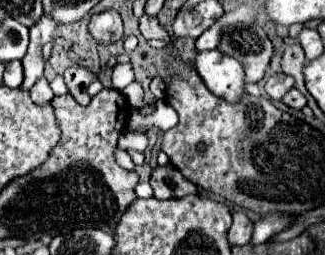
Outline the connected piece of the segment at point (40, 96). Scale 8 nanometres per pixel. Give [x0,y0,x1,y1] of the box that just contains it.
[31,79,53,105]

